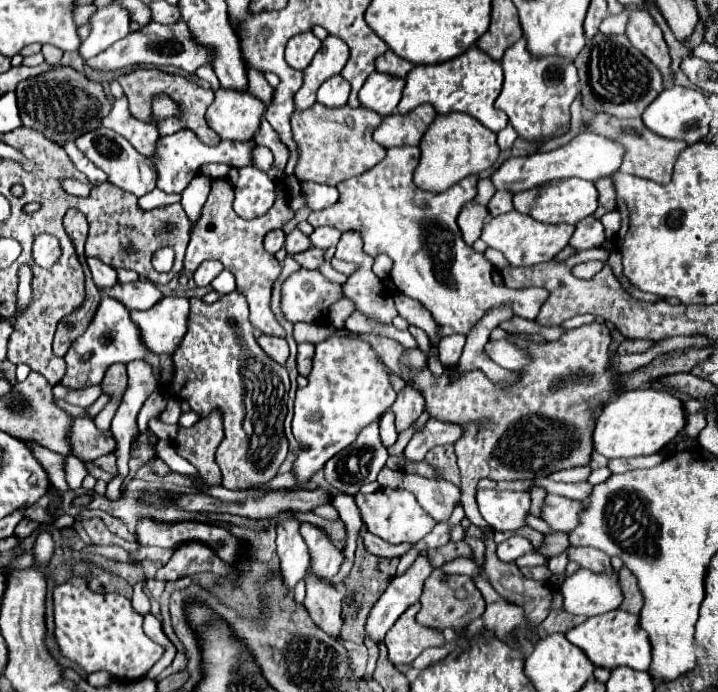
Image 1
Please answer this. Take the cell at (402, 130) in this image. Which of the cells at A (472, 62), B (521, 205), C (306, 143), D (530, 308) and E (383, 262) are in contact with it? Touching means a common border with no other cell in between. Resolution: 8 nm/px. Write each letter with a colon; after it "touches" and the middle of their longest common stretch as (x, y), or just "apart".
A: touches (418, 107)
B: apart
C: touches (375, 140)
D: touches (402, 145)
E: apart

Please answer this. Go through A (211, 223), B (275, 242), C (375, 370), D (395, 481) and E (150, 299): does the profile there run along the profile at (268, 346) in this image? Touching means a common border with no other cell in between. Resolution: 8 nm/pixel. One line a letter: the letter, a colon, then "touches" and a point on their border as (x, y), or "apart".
A: touches (273, 335)
B: apart
C: apart
D: apart
E: apart

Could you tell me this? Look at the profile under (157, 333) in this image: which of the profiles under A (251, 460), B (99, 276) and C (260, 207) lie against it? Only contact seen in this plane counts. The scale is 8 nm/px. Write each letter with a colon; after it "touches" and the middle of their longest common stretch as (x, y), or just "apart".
A: touches (187, 327)
B: apart
C: apart

